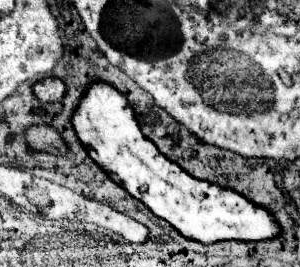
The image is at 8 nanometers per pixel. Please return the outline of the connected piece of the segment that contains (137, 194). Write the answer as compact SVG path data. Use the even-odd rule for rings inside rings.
M90 82L70 122L78 140L88 150L88 156L130 196L146 204L158 218L174 226L184 238L214 244L222 240L262 242L282 234L280 224L266 208L250 202L236 190L190 176L176 162L158 152L158 148L140 132L138 120L126 96L112 84Z

